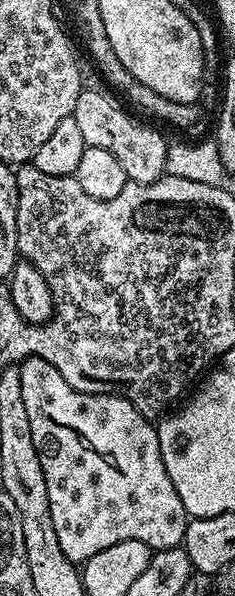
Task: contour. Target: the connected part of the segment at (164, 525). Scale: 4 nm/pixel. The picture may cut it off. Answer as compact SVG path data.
M28 357L17 366L20 369L20 389L24 393L24 405L28 408L28 422L32 424L32 441L36 444L40 469L44 469L44 481L48 484L48 509L52 509L52 525L56 529L57 539L60 540L60 549L64 549L64 557L68 557L68 561L76 565L81 565L96 557L96 553L109 549L120 541L144 541L144 545L148 545L154 551L179 546L186 538L188 516L184 509L184 501L180 501L180 493L176 493L176 485L172 485L172 477L168 477L168 469L164 469L157 426L147 416L141 415L124 397L84 393L74 383L64 381L58 370L40 357Z

